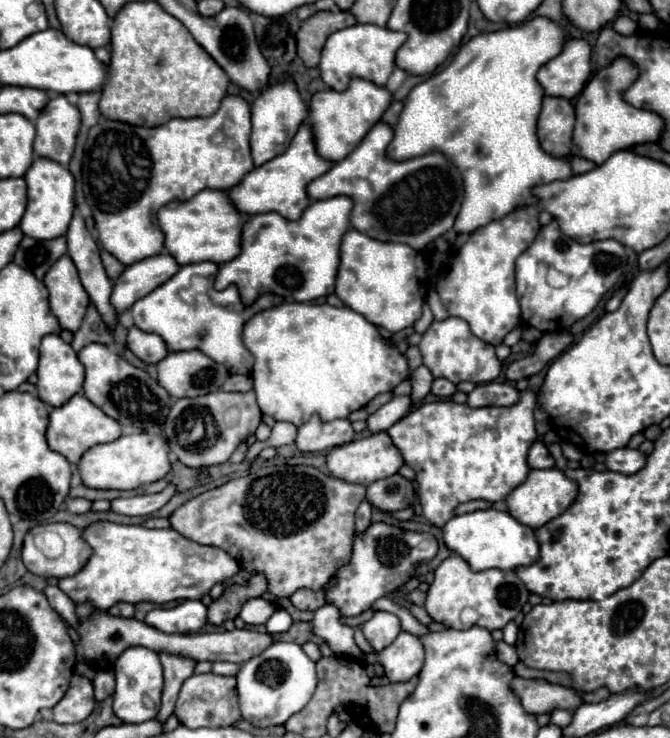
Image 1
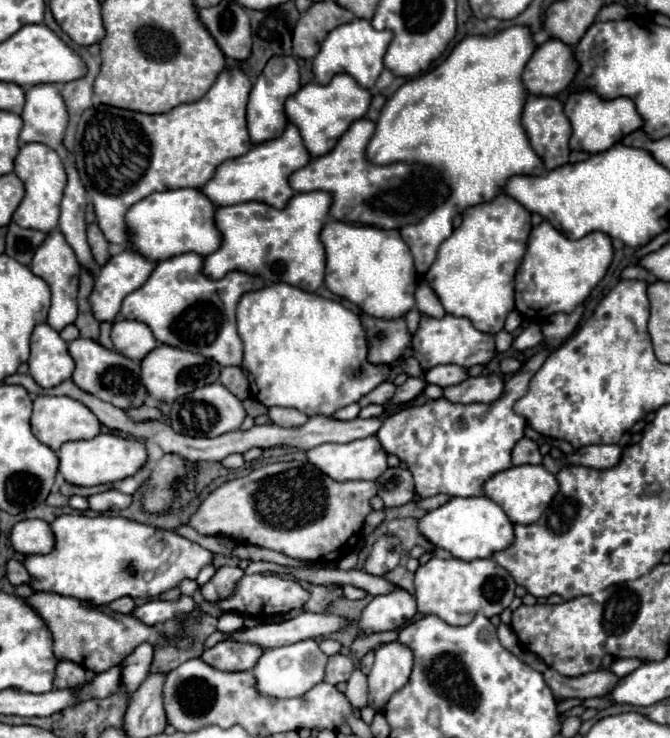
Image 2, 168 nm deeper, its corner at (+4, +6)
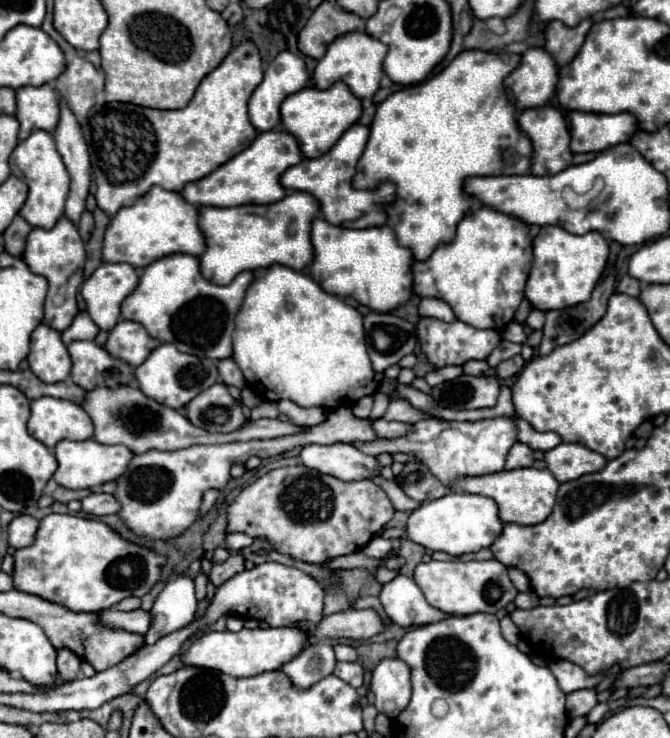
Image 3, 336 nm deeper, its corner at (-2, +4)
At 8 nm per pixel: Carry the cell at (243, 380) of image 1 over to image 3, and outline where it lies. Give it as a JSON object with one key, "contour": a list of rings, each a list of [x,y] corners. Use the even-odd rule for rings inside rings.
{"contour":[[[226,358],[226,360],[220,360],[218,362],[218,372],[220,372],[220,378],[226,386],[236,386],[236,388],[244,388],[246,386],[246,380],[244,380],[244,374],[242,370],[238,368],[238,364],[232,360],[232,358]]]}

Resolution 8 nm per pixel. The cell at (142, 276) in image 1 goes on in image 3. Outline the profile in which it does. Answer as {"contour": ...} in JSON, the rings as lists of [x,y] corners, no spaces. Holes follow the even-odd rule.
{"contour":[[[126,262],[96,268],[96,272],[82,284],[82,298],[86,300],[88,314],[98,328],[110,330],[120,320],[120,304],[130,290],[138,286],[138,270]]]}

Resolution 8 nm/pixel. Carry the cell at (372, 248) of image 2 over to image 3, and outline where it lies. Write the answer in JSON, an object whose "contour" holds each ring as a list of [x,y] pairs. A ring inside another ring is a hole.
{"contour":[[[324,218],[312,222],[314,262],[310,276],[334,296],[354,296],[360,304],[372,308],[378,314],[392,312],[412,298],[412,264],[414,254],[410,248],[400,246],[392,226],[350,230],[340,228]]]}

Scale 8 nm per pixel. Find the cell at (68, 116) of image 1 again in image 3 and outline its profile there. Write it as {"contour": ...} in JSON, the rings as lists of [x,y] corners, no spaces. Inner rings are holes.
{"contour":[[[50,84],[44,86],[24,86],[16,94],[18,110],[16,118],[20,122],[18,138],[28,138],[34,130],[54,132],[58,126],[58,94]]]}

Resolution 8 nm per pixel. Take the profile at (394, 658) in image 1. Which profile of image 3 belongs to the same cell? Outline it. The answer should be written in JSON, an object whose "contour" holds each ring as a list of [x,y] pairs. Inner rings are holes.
{"contour":[[[384,658],[384,660],[380,660],[380,664],[372,672],[370,690],[374,694],[374,706],[376,706],[376,710],[382,712],[382,714],[386,714],[388,718],[396,718],[408,706],[410,694],[412,694],[408,664],[402,662],[400,658]]]}

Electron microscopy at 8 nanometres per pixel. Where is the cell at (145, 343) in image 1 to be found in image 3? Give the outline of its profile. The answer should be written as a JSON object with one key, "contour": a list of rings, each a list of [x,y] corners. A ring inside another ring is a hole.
{"contour":[[[130,320],[118,322],[110,330],[106,342],[106,350],[114,358],[120,358],[134,368],[140,366],[150,356],[150,350],[156,350],[158,346],[160,342],[156,338],[150,338],[150,334],[146,334],[146,328],[142,324]]]}

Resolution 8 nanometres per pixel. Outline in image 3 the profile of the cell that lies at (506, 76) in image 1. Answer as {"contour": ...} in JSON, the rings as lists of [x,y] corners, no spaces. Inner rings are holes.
{"contour":[[[484,50],[460,52],[442,72],[428,78],[424,84],[402,88],[390,94],[376,110],[370,140],[358,162],[356,188],[374,188],[380,180],[394,182],[398,200],[388,210],[390,224],[402,246],[414,250],[416,260],[426,260],[430,254],[454,238],[454,230],[464,214],[472,208],[474,196],[466,194],[464,180],[470,176],[504,176],[530,174],[532,142],[518,126],[518,110],[506,102],[502,94],[502,78],[518,66],[520,54],[496,54]]]}

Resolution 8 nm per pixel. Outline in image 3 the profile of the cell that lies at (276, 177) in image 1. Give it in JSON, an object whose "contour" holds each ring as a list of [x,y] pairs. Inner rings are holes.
{"contour":[[[276,128],[270,132],[258,134],[256,140],[246,150],[236,154],[230,162],[222,164],[218,170],[214,170],[206,178],[184,186],[180,194],[190,204],[196,204],[196,206],[271,204],[278,202],[278,198],[286,196],[286,190],[282,190],[282,184],[278,182],[278,178],[282,176],[282,170],[296,166],[300,160],[302,160],[302,152],[298,150],[298,140],[292,134],[286,134],[286,130]]]}

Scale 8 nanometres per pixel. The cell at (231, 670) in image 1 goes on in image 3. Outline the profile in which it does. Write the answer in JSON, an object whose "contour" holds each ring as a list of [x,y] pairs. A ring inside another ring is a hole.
{"contour":[[[242,628],[240,632],[206,632],[194,644],[188,648],[188,652],[182,656],[186,666],[198,666],[198,668],[210,668],[224,672],[228,676],[246,678],[256,676],[268,670],[278,670],[284,662],[292,660],[308,642],[308,636],[302,628],[256,628],[248,630]]]}

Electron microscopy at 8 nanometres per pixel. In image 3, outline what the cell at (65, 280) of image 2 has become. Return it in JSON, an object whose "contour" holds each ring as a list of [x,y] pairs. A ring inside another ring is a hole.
{"contour":[[[62,216],[52,230],[42,230],[34,228],[26,240],[26,250],[22,254],[22,260],[28,264],[28,268],[34,274],[40,274],[48,280],[48,296],[44,302],[44,324],[52,326],[54,330],[62,332],[66,330],[74,316],[78,314],[78,304],[76,304],[76,294],[78,286],[82,284],[82,270],[84,270],[84,242],[76,230],[76,226]]]}

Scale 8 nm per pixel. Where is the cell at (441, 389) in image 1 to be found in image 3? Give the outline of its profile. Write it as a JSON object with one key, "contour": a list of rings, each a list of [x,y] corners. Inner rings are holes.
{"contour":[[[470,360],[462,366],[464,374],[470,374],[470,376],[482,376],[486,372],[490,372],[490,366],[484,362],[484,360]]]}

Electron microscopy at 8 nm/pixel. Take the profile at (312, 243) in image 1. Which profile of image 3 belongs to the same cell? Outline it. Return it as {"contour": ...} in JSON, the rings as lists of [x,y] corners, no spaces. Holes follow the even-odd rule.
{"contour":[[[290,192],[286,198],[274,204],[256,206],[234,206],[234,208],[214,208],[214,206],[202,206],[200,208],[200,230],[206,236],[206,252],[200,256],[200,270],[202,276],[214,284],[230,284],[240,272],[244,270],[266,270],[266,266],[282,264],[290,266],[292,270],[306,270],[310,266],[310,258],[314,258],[314,250],[310,250],[310,222],[318,214],[318,200],[310,198],[310,194],[302,192]]]}

